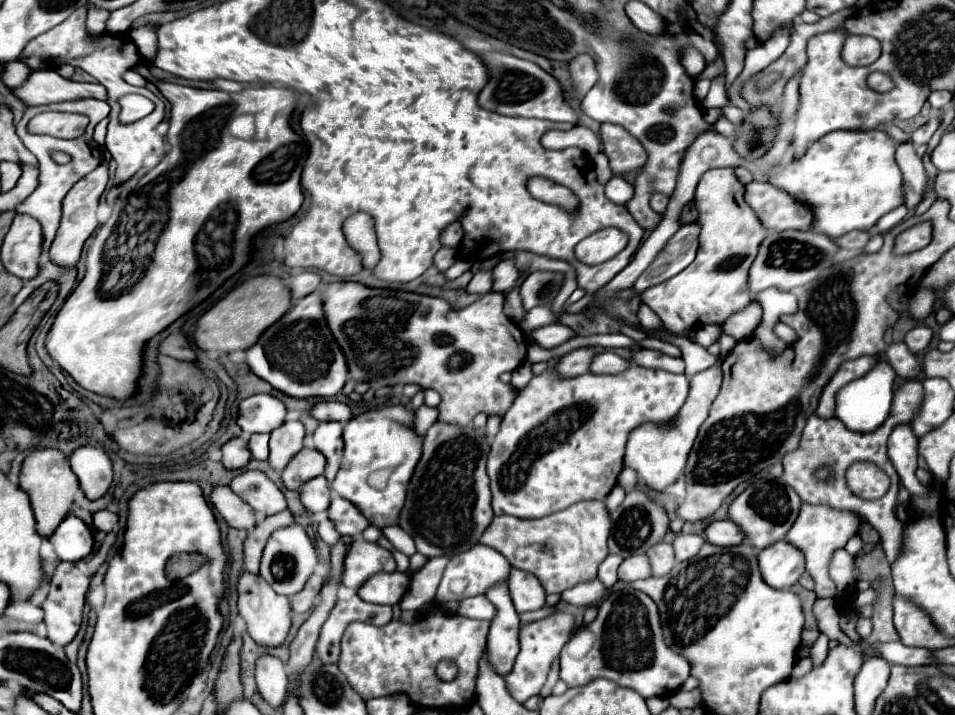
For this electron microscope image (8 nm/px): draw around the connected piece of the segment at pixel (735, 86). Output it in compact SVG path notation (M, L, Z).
M790 25L784 27L784 31L776 31L776 35L772 35L772 39L768 43L758 45L756 49L750 49L750 61L746 61L744 71L740 73L740 77L733 82L730 91L730 102L736 107L740 107L742 111L748 111L750 105L744 101L744 97L740 95L742 87L760 71L764 71L770 63L774 63L784 49L788 47L788 35L790 35Z

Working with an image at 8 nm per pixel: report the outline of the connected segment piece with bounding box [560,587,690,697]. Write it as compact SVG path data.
M626 587L610 593L598 605L596 619L588 625L580 625L576 633L584 629L594 635L590 651L580 659L572 657L566 649L560 653L560 679L568 687L580 687L592 679L604 677L620 687L638 691L642 697L668 697L690 675L688 661L682 655L674 655L664 643L656 603L652 603L642 591Z

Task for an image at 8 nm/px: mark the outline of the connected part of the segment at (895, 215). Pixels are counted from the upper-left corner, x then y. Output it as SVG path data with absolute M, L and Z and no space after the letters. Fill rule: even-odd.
M900 205L900 207L896 207L894 211L890 211L890 213L886 213L884 217L880 217L880 221L876 223L876 229L882 231L882 233L886 233L886 231L890 231L894 225L898 225L906 215L908 215L906 205Z

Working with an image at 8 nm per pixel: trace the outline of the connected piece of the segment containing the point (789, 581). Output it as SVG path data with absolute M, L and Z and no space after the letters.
M786 541L762 549L758 563L762 579L774 589L790 589L804 573L804 557Z

